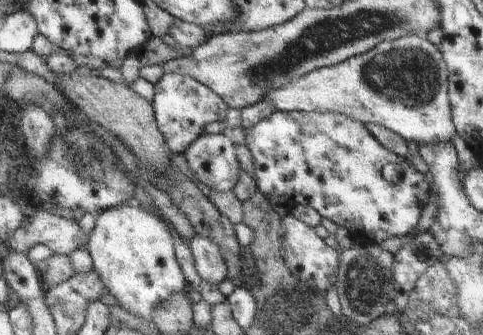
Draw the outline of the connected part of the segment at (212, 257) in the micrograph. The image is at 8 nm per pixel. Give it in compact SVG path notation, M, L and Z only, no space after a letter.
M196 234L189 242L200 277L206 283L218 287L229 274L220 245L216 241L212 241L210 237L200 234Z

